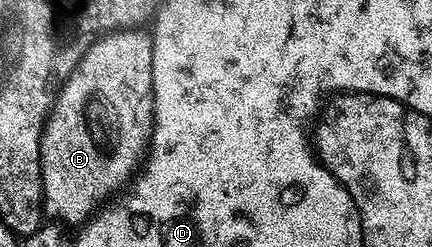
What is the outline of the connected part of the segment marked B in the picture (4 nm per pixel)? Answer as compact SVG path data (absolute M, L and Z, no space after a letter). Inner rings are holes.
M146 29L111 31L95 39L92 46L82 54L78 67L62 84L54 106L46 116L40 141L42 197L47 216L59 215L63 220L58 219L63 224L85 224L99 210L100 204L111 198L109 195L117 187L122 189L127 186L128 180L143 162L148 151L150 133L154 129L153 44L151 32Z

